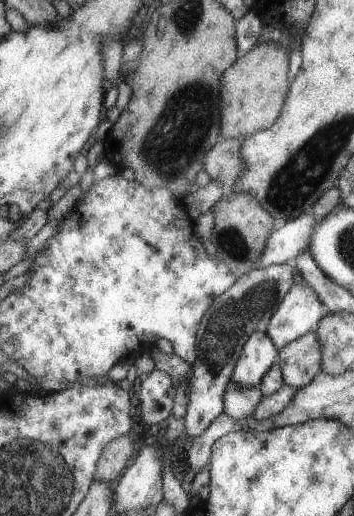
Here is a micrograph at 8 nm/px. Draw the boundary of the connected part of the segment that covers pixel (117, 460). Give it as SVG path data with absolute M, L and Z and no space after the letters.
M136 427L136 429L128 431L126 435L119 436L107 444L97 464L96 481L109 483L110 480L122 477L130 458L136 452L134 440L136 440L138 434L138 428Z

